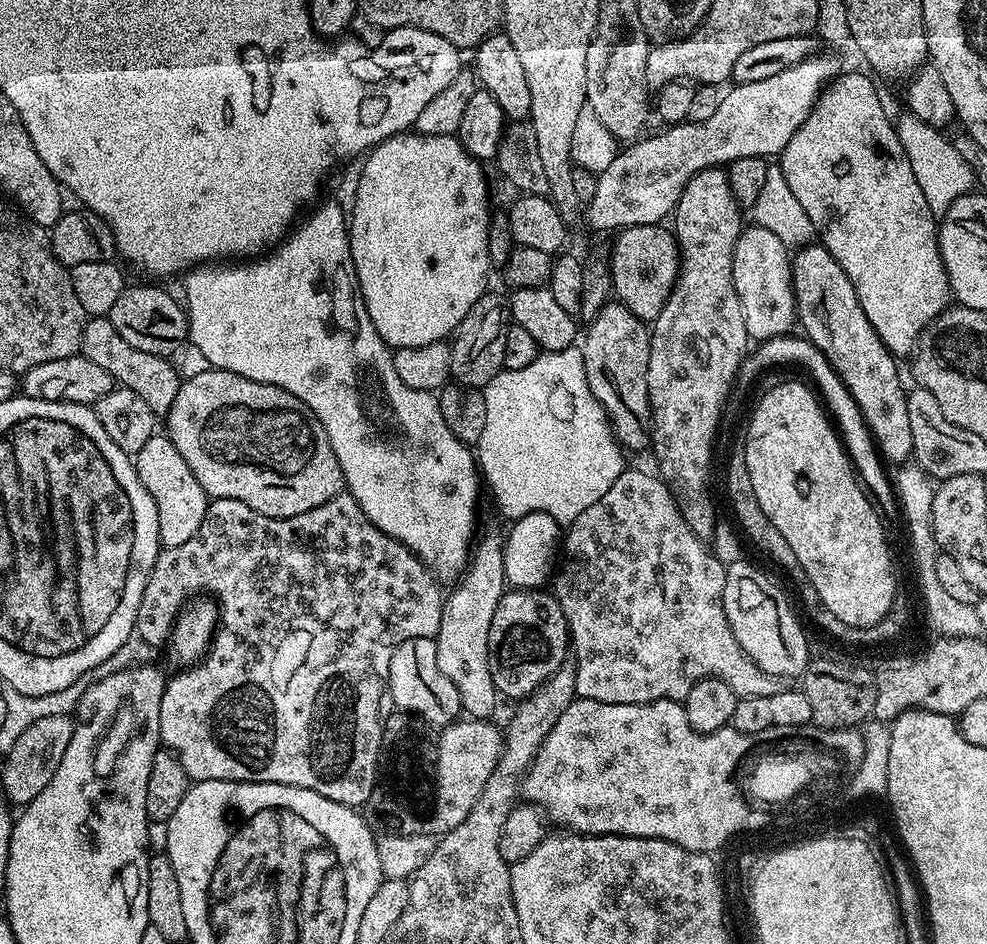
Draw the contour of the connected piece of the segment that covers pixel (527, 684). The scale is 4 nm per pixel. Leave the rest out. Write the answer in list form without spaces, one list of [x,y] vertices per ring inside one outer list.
[[[526,588],[508,590],[498,602],[498,610],[494,610],[494,622],[490,622],[490,638],[488,639],[488,657],[492,665],[490,674],[494,678],[494,686],[501,697],[509,696],[512,702],[519,702],[533,692],[542,682],[546,682],[569,659],[570,637],[566,614],[562,614],[562,606],[551,591],[544,588]]]

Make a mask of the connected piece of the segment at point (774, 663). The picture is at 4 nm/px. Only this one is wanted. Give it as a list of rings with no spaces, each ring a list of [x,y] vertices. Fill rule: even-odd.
[[[748,560],[729,563],[724,574],[722,602],[738,646],[742,646],[744,653],[758,667],[771,676],[803,677],[810,663],[808,636],[799,618],[792,613],[783,590],[762,569],[755,568]]]

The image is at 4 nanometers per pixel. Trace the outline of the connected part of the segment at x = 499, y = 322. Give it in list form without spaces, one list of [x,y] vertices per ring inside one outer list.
[[[489,291],[462,318],[451,339],[452,354],[450,356],[451,379],[466,388],[483,389],[504,368],[506,358],[506,334],[510,327],[508,301],[502,295]]]

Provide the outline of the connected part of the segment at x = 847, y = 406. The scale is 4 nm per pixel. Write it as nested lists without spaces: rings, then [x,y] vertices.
[[[796,334],[776,336],[772,340],[757,343],[742,362],[740,372],[736,376],[735,387],[737,389],[746,387],[751,380],[758,379],[771,364],[786,363],[788,356],[793,356],[802,367],[808,368],[809,374],[816,379],[817,385],[815,384],[815,387],[818,389],[819,395],[822,397],[823,403],[826,405],[827,411],[844,441],[852,467],[856,469],[856,475],[864,492],[868,495],[868,500],[873,504],[875,511],[879,512],[881,521],[885,525],[894,523],[895,520],[898,520],[898,501],[894,484],[889,477],[888,480],[884,477],[885,465],[882,463],[882,457],[872,439],[872,434],[868,430],[868,423],[864,421],[864,416],[860,413],[860,407],[854,402],[854,398],[848,393],[848,387],[840,381],[828,359],[806,338],[797,336]]]

